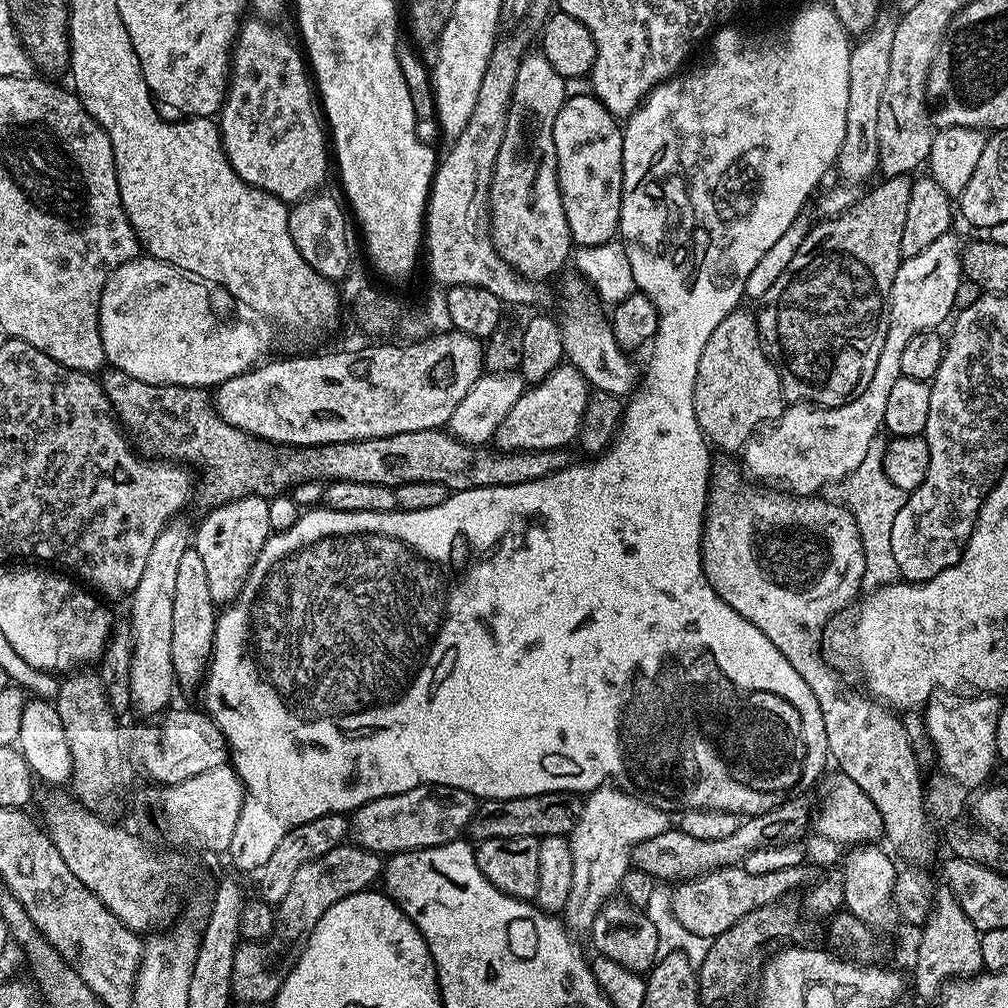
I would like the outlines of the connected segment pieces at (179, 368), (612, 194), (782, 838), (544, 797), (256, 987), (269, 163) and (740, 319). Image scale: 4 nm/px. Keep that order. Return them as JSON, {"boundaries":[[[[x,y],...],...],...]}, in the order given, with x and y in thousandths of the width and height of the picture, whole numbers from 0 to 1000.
{"boundaries":[[[[146,252],[130,258],[123,262],[122,265],[111,270],[111,275],[105,280],[103,291],[99,297],[99,330],[101,331],[104,358],[111,365],[129,371],[129,375],[137,375],[137,379],[181,383],[182,385],[201,385],[203,387],[213,386],[228,375],[232,375],[241,369],[247,369],[249,365],[255,364],[263,356],[262,348],[266,345],[261,331],[252,322],[245,321],[242,317],[222,317],[219,321],[214,321],[214,310],[210,307],[210,298],[206,295],[205,288],[207,289],[195,275],[184,270],[182,266],[175,266],[172,262],[166,262],[164,258],[157,258],[154,254]]],[[[564,94],[550,117],[548,137],[552,154],[552,180],[568,243],[580,246],[612,237],[615,228],[619,140],[616,124],[590,95]]],[[[779,796],[772,802],[765,802],[751,810],[735,813],[732,823],[728,827],[720,827],[720,831],[685,831],[685,827],[675,824],[674,820],[664,820],[662,825],[649,831],[641,831],[627,844],[627,854],[630,864],[640,865],[648,869],[651,875],[667,873],[678,875],[688,873],[690,869],[699,869],[713,861],[728,861],[737,858],[741,849],[748,843],[756,843],[773,837],[784,837],[795,832],[794,828],[804,821],[804,806],[794,798]]],[[[543,786],[505,794],[480,794],[467,815],[466,829],[472,835],[490,831],[563,829],[575,814],[578,802],[579,794],[569,786]]],[[[352,835],[336,837],[331,843],[319,847],[319,851],[304,855],[304,859],[292,867],[288,887],[284,887],[276,899],[276,927],[261,936],[242,935],[235,940],[230,963],[231,989],[242,996],[269,997],[319,907],[323,907],[331,895],[339,895],[339,891],[347,891],[347,887],[368,882],[372,878],[369,876],[378,872],[381,859],[378,846],[358,841]]],[[[257,18],[249,19],[243,19],[239,23],[234,34],[234,43],[230,46],[226,92],[222,94],[222,103],[216,112],[218,140],[236,177],[269,194],[275,194],[289,204],[311,193],[316,188],[313,186],[324,177],[325,163],[327,167],[327,143],[323,138],[319,111],[315,106],[312,83],[299,49],[295,45],[294,49],[274,29],[277,27],[273,23]]],[[[735,304],[720,315],[716,315],[716,319],[712,319],[712,324],[704,331],[704,339],[700,339],[700,347],[696,347],[696,355],[692,355],[692,375],[688,383],[688,411],[699,434],[718,448],[733,449],[747,436],[751,428],[749,425],[753,421],[761,422],[763,419],[768,419],[778,410],[780,404],[773,368],[758,349],[754,328],[750,322],[750,310],[746,308],[741,310],[740,306]]]]}

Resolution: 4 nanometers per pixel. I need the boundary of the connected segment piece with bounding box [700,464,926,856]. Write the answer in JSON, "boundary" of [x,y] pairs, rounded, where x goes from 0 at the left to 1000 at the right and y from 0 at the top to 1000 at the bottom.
{"boundary":[[[718,460],[715,464],[710,462],[705,465],[702,500],[698,505],[694,534],[694,559],[698,562],[700,573],[724,602],[732,605],[736,613],[748,617],[748,621],[752,621],[752,625],[756,625],[756,629],[760,629],[760,633],[764,633],[764,637],[780,649],[780,657],[784,657],[784,661],[796,669],[800,681],[808,685],[812,704],[815,704],[815,720],[819,720],[819,740],[824,757],[847,772],[859,792],[871,800],[879,833],[895,848],[905,849],[917,841],[919,814],[919,782],[916,775],[913,776],[913,760],[909,756],[911,749],[905,743],[894,713],[856,686],[844,687],[837,683],[829,664],[824,663],[815,650],[817,620],[829,608],[842,602],[855,587],[859,554],[849,515],[840,503],[813,496],[814,493],[810,490],[791,492],[774,486],[757,488],[754,482],[746,488],[747,481],[738,480],[739,473],[731,461],[730,464],[726,460]]]}

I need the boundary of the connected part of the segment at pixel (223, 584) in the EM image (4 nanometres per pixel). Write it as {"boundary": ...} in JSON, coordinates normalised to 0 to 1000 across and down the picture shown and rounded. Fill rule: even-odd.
{"boundary":[[[241,492],[227,500],[215,500],[198,524],[192,528],[192,543],[200,550],[204,561],[204,573],[208,576],[208,589],[215,600],[226,598],[242,583],[242,578],[251,570],[260,542],[270,531],[268,502],[260,492]]]}

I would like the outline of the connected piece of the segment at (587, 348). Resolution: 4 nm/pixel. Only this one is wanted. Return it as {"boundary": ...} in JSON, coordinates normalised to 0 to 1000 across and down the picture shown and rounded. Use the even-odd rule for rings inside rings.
{"boundary":[[[567,272],[567,275],[560,282],[560,294],[567,308],[561,317],[555,318],[556,335],[558,347],[560,348],[563,360],[567,361],[577,370],[579,376],[592,390],[602,390],[605,393],[619,395],[632,384],[633,369],[627,366],[623,358],[624,350],[618,345],[604,343],[599,345],[599,340],[604,340],[605,325],[602,320],[591,317],[591,313],[579,303],[579,290],[581,282],[574,273]]]}

